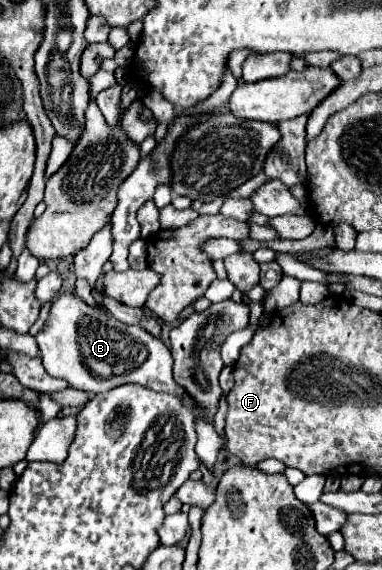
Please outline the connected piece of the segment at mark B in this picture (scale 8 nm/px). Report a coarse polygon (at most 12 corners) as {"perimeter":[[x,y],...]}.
{"perimeter":[[65,293],[37,333],[51,377],[177,395],[213,469],[225,437],[175,383],[171,351]]}

